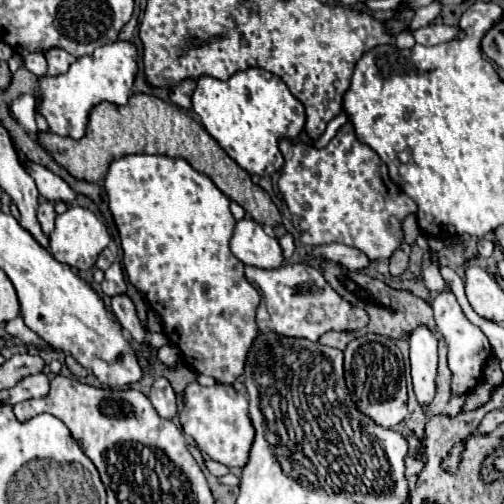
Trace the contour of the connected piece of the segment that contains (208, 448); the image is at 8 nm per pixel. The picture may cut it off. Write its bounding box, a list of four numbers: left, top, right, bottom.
[180,382,254,468]

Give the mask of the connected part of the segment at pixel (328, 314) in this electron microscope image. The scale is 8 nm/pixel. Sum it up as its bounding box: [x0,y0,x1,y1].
[246,264,368,340]

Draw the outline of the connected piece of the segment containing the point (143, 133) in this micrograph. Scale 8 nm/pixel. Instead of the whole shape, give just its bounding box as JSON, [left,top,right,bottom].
[38,94,280,226]

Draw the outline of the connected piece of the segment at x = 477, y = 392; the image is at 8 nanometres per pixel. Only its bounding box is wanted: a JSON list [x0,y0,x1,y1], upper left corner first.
[462,382,492,410]

